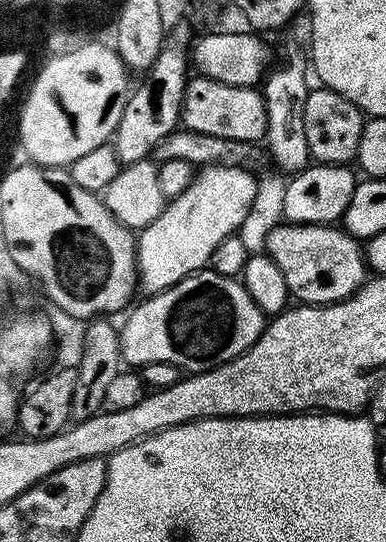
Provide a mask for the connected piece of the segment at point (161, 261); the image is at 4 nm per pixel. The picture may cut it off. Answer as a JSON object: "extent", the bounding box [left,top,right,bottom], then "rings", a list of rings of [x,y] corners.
{"extent":[136,165,258,292],"rings":[[[203,165],[191,177],[188,188],[184,188],[184,192],[180,192],[180,196],[169,199],[166,207],[160,212],[160,216],[156,216],[156,220],[152,220],[152,224],[148,224],[140,231],[136,238],[136,245],[138,248],[138,276],[143,287],[147,286],[147,291],[157,292],[159,290],[167,290],[169,286],[175,286],[182,278],[186,278],[190,274],[195,274],[200,269],[203,269],[209,263],[212,252],[216,252],[216,244],[220,244],[220,240],[224,240],[228,235],[238,232],[241,228],[242,221],[246,218],[249,209],[254,202],[254,196],[257,192],[258,182],[249,174],[245,165],[224,166],[224,165]]]}

